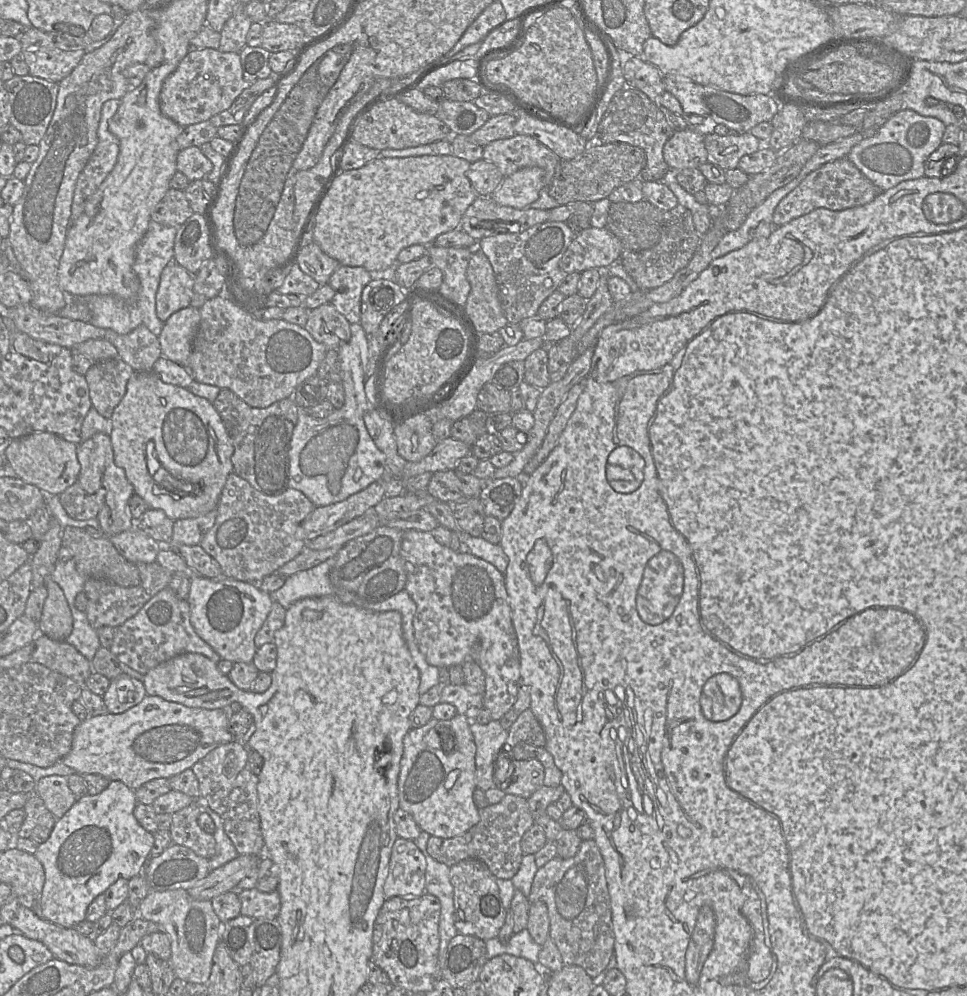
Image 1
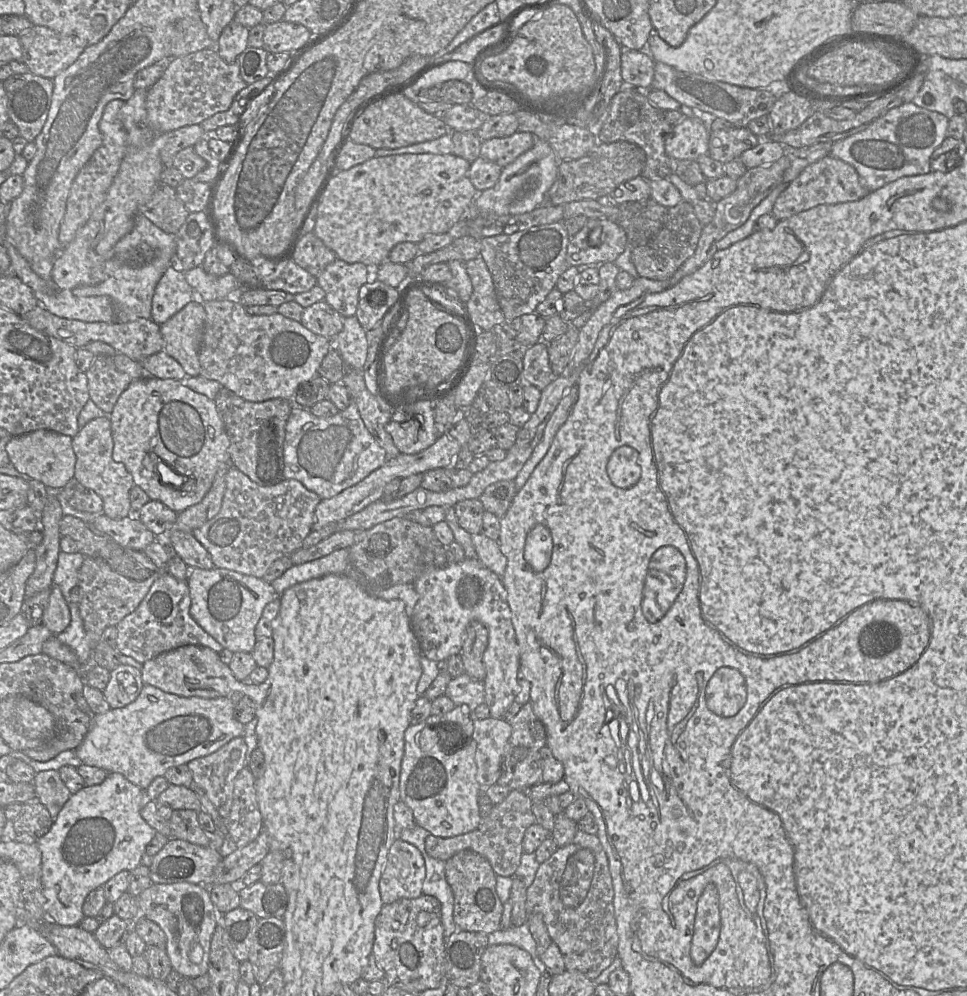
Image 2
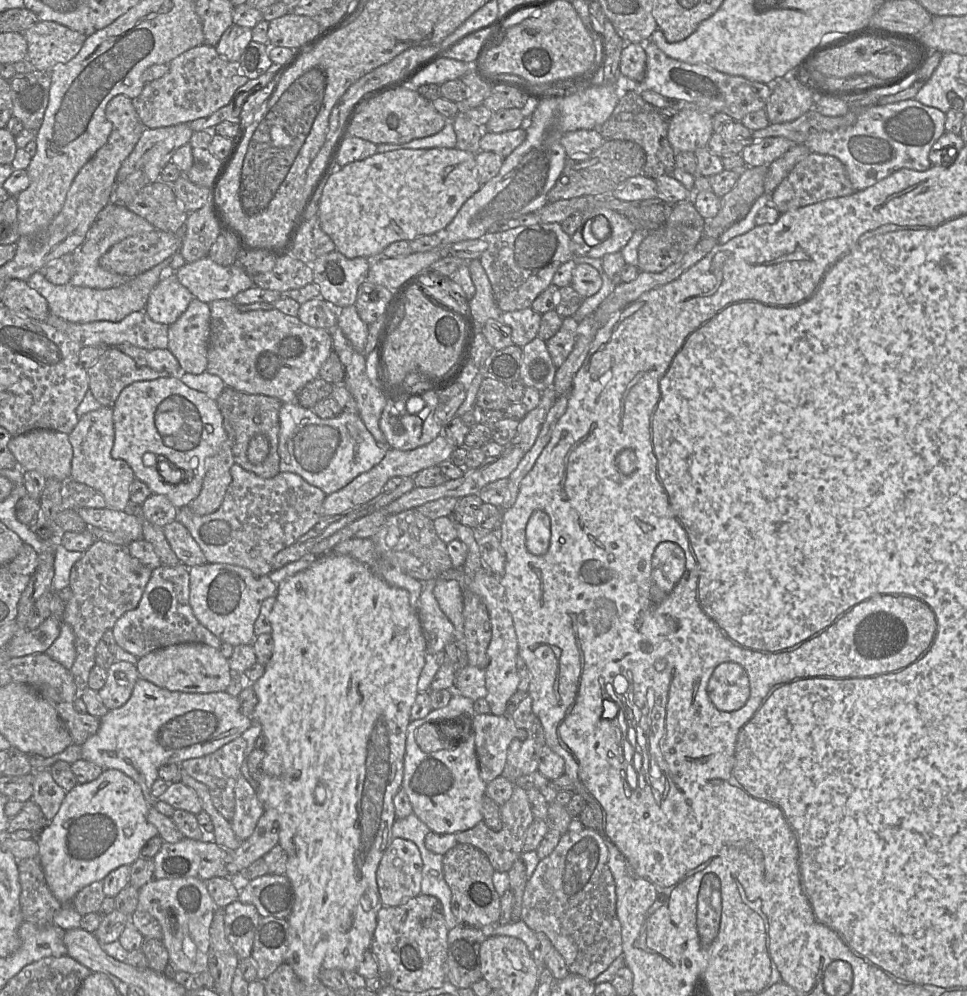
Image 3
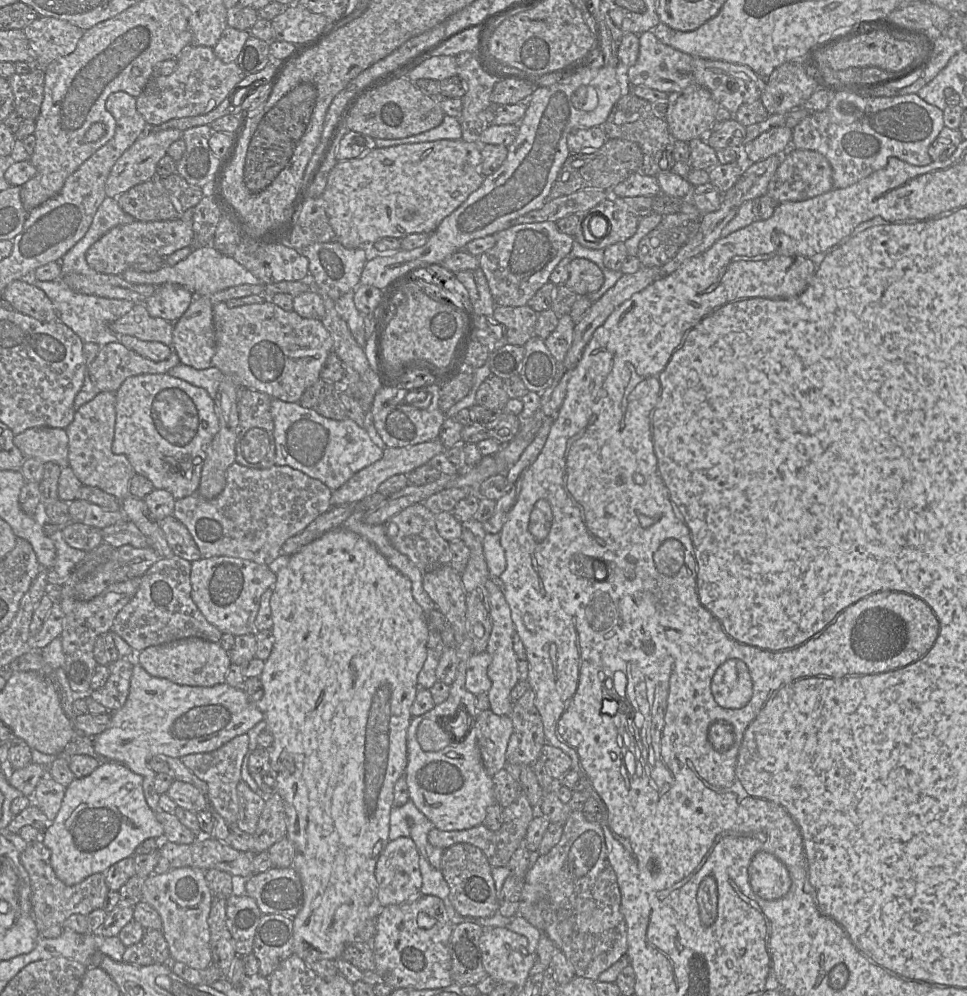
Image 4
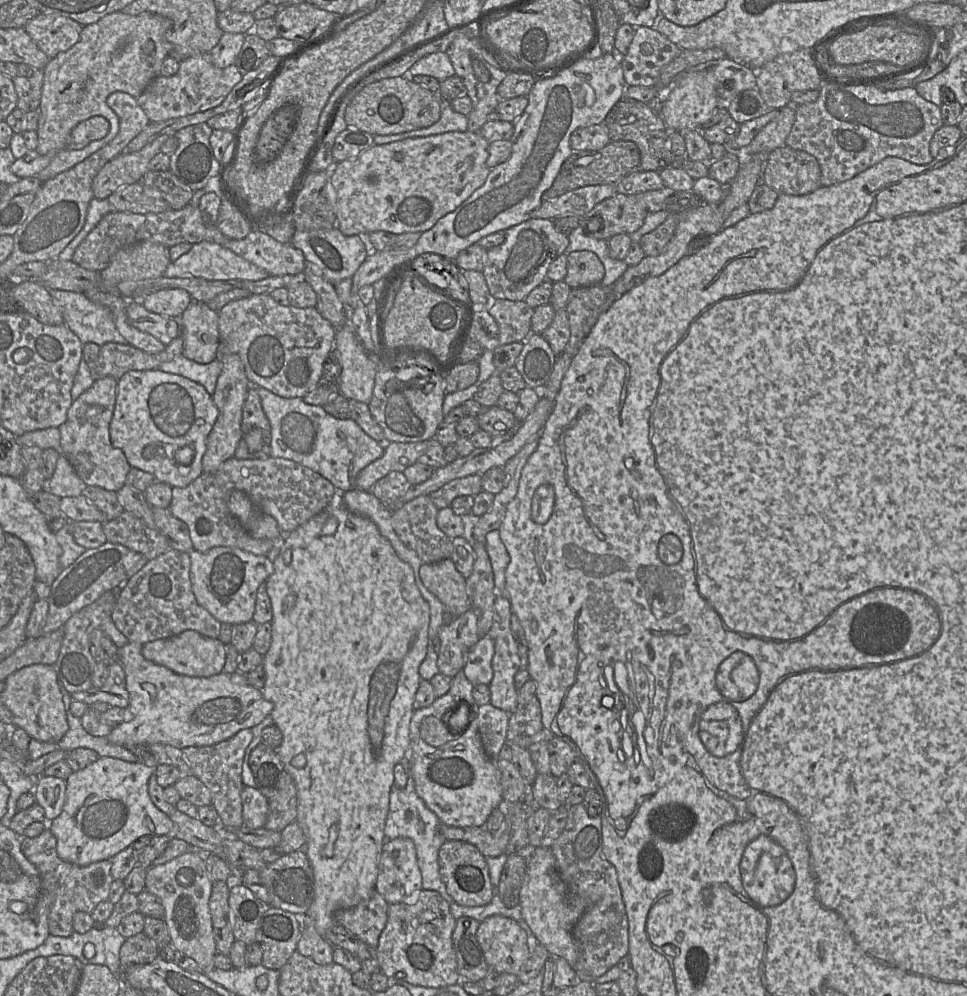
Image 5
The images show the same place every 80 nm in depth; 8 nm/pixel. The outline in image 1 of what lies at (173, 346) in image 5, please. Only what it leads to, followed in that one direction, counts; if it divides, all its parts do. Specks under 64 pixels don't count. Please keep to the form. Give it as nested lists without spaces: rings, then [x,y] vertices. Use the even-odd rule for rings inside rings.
[[[121,358],[93,362],[85,374],[92,406],[110,419],[126,393],[129,378],[135,371]]]

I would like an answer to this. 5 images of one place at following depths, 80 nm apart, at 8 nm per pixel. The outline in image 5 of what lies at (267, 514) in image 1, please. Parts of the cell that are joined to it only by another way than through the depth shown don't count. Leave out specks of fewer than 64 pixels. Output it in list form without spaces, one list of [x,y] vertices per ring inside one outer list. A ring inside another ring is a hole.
[[[269,456],[266,459],[237,459],[229,458],[214,472],[203,472],[186,487],[172,487],[172,500],[169,510],[172,515],[183,521],[189,530],[189,535],[194,549],[207,552],[214,547],[233,547],[259,556],[267,556],[275,545],[282,540],[254,539],[250,537],[240,522],[232,515],[227,500],[232,490],[244,492],[253,504],[263,513],[272,516],[283,535],[288,534],[306,523],[313,516],[323,511],[332,500],[337,498],[337,489],[333,484],[319,473],[305,467],[295,461]]]

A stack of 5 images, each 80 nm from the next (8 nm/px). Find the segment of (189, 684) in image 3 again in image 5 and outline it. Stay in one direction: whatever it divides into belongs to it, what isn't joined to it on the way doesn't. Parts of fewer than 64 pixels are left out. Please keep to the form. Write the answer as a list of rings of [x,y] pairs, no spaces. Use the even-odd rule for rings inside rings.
[[[186,630],[176,636],[148,642],[142,647],[143,657],[171,671],[191,677],[210,677],[223,672],[226,649],[218,638],[203,636],[196,631]]]

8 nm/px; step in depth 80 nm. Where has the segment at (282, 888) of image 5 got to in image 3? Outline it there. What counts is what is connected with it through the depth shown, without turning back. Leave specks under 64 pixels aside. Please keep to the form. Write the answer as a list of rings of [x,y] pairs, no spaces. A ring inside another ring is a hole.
[[[285,874],[262,875],[249,881],[247,886],[238,892],[238,900],[254,905],[261,917],[287,919],[293,908],[293,887]]]

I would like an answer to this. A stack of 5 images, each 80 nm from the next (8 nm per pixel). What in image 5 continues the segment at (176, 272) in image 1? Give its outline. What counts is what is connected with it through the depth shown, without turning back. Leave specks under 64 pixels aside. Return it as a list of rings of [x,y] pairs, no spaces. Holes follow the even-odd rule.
[[[182,288],[161,289],[140,300],[147,310],[172,318],[179,318],[192,301],[190,293]]]

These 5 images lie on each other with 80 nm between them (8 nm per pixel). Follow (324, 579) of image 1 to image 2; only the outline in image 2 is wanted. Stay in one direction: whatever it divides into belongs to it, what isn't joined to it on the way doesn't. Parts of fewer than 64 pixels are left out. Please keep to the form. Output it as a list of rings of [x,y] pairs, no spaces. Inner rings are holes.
[[[348,548],[339,549],[319,559],[303,564],[292,565],[271,584],[278,596],[288,588],[328,574],[347,575],[358,578],[358,573],[349,560]]]

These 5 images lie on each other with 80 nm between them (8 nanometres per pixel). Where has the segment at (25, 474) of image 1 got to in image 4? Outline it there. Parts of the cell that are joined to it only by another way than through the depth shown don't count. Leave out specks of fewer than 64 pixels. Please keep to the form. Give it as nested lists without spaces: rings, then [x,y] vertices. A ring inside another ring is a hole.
[[[32,427],[14,436],[14,443],[24,457],[54,462],[61,468],[69,466],[68,436],[65,429]]]

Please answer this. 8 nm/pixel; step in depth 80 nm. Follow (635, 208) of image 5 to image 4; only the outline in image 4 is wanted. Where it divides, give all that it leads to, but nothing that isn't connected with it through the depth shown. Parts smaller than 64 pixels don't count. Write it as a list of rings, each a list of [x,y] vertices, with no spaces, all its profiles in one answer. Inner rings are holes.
[[[612,196],[589,210],[588,215],[595,214],[602,214],[608,219],[610,223],[610,231],[608,234],[596,242],[586,241],[583,236],[582,228],[578,228],[574,235],[575,241],[591,249],[605,250],[612,244],[625,242],[635,234],[640,219],[628,211],[623,198]]]

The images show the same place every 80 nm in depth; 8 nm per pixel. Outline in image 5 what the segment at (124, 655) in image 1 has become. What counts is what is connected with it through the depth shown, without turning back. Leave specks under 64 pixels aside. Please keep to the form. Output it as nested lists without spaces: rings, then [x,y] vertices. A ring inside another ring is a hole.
[[[175,549],[149,560],[122,585],[111,618],[129,642],[141,645],[176,636],[186,630],[218,638],[222,624],[197,603],[190,581],[190,555]]]

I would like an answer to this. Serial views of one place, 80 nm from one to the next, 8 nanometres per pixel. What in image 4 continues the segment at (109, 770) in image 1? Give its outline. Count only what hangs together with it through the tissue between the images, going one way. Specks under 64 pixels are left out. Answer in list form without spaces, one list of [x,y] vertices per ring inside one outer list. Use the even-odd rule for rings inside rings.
[[[136,652],[126,659],[133,665],[127,700],[119,710],[112,712],[110,726],[91,738],[95,752],[100,756],[98,758],[121,763],[132,772],[142,776],[146,802],[152,811],[157,813],[163,810],[158,804],[160,795],[154,788],[156,773],[148,766],[148,760],[151,757],[181,758],[188,754],[214,751],[236,736],[247,733],[264,719],[264,714],[256,706],[256,703],[251,703],[248,700],[242,688],[229,686],[226,682],[211,687],[179,685],[168,679],[154,677],[147,673],[139,664]]]

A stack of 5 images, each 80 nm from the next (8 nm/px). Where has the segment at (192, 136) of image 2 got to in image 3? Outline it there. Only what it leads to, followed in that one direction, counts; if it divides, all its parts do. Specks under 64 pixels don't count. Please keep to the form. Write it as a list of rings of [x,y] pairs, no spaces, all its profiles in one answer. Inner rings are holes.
[[[188,124],[145,128],[118,170],[117,183],[137,170],[142,170],[150,183],[158,181],[162,169],[181,146],[189,143],[193,133]]]

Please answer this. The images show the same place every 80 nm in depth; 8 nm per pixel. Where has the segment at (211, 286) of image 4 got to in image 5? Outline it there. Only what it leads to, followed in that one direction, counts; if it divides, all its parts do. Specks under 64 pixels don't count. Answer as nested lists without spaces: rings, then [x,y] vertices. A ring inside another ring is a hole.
[[[202,241],[177,260],[170,262],[164,277],[194,276],[207,280],[258,281],[268,273],[220,244]]]

